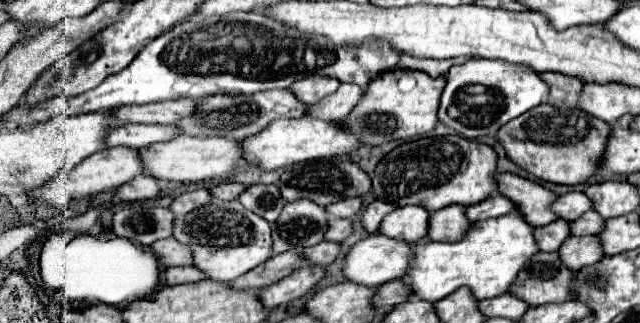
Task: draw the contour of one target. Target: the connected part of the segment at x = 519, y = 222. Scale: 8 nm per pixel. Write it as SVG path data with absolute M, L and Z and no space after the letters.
M511 211L509 215L501 215L497 219L485 219L481 223L473 223L469 233L457 243L435 243L435 241L417 243L413 247L413 251L415 251L413 267L403 277L403 281L413 287L413 295L417 299L425 299L425 301L433 301L433 303L451 295L459 287L469 287L477 299L491 299L491 297L509 293L509 287L513 285L513 281L517 279L521 269L525 267L525 261L529 261L529 257L539 253L533 231L535 231L535 227L525 223L525 219L519 211Z

